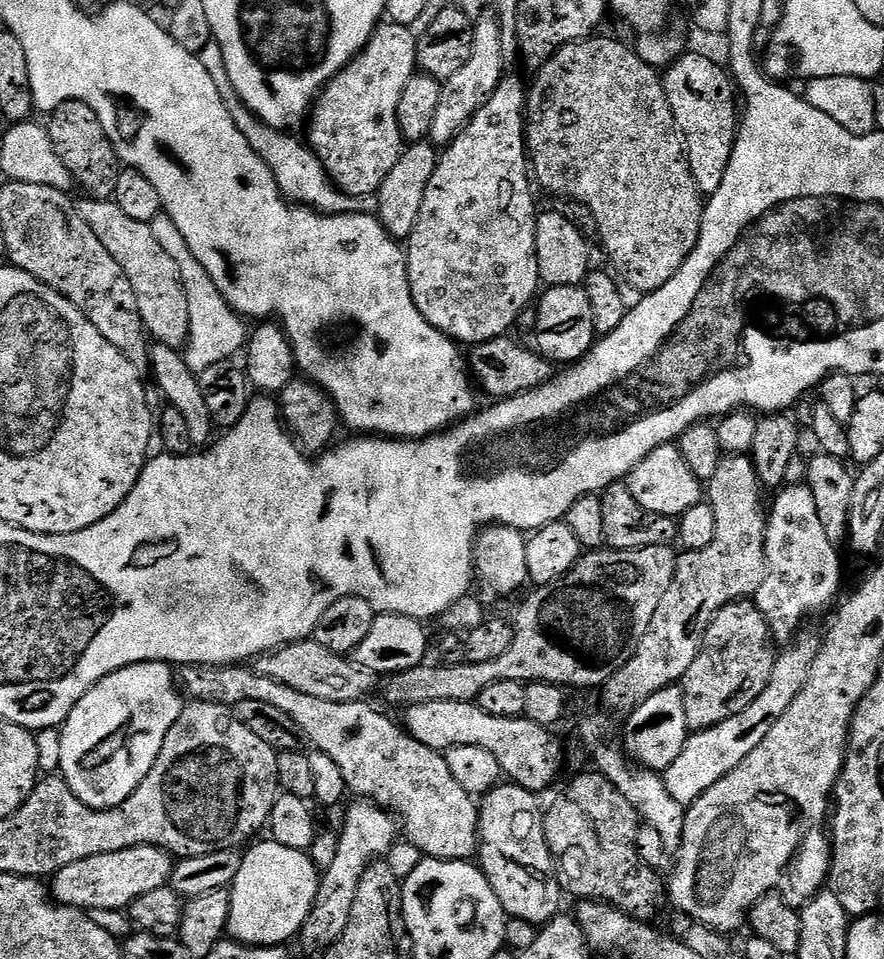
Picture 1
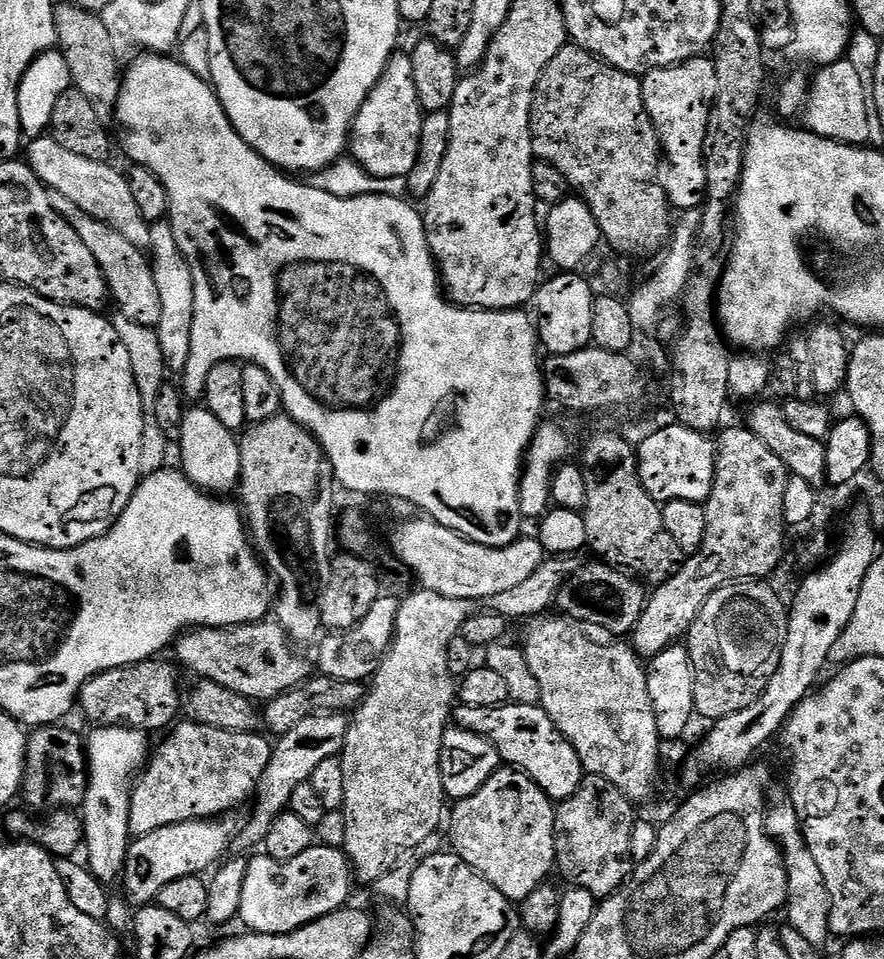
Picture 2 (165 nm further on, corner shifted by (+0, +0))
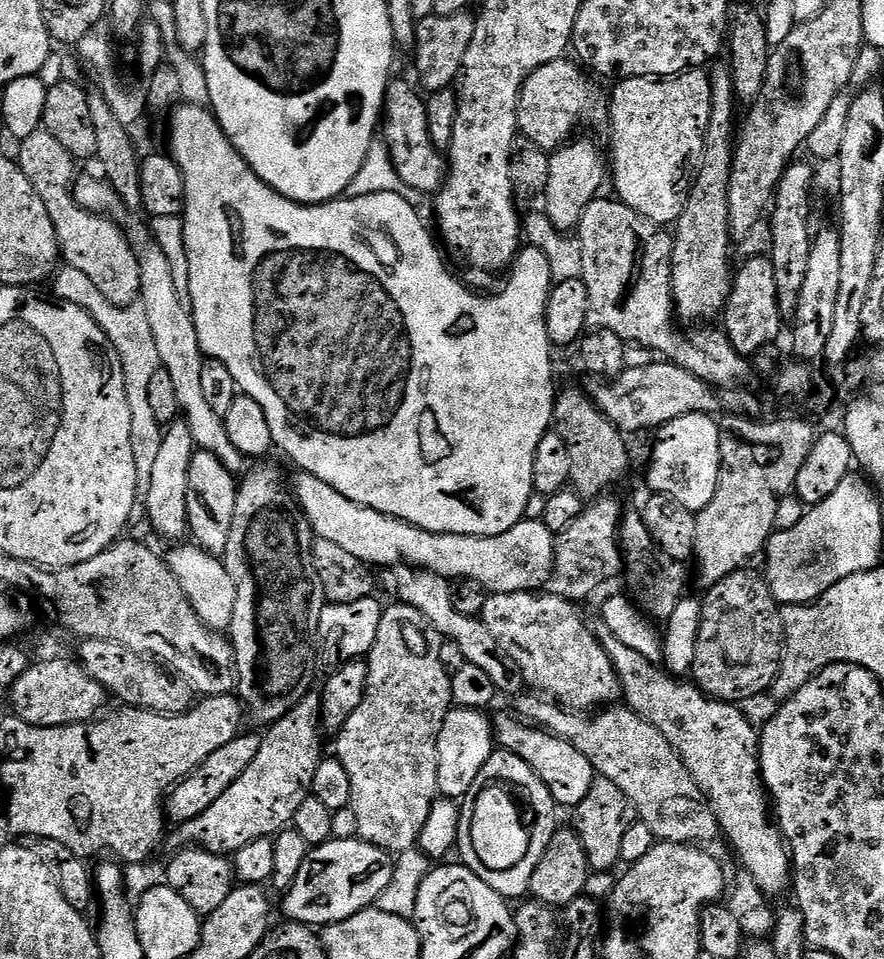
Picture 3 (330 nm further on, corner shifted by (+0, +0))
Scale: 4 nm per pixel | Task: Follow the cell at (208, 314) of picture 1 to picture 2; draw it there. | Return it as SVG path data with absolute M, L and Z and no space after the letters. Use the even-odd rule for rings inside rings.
M167 219L152 225L150 242L152 273L156 275L158 294L162 297L162 318L158 318L155 331L167 371L180 374L183 373L186 358L190 354L190 326L194 322L194 274L190 274L190 266L182 250L178 250L178 242L174 242L172 225Z

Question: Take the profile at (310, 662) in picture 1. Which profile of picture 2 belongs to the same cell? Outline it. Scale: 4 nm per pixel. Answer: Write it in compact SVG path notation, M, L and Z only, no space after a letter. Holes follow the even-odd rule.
M275 622L235 624L229 628L194 628L185 631L175 641L175 648L175 659L190 671L197 672L195 675L199 679L213 680L218 686L226 686L226 690L234 690L234 694L242 694L257 702L272 700L301 684L314 672L309 657L307 660L295 652L293 641Z

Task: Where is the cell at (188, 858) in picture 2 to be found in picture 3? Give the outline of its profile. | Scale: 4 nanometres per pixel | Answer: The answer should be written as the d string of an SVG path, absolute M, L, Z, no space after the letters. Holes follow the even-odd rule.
M313 690L294 706L282 719L260 736L260 749L254 762L242 770L242 774L198 818L173 827L167 833L167 847L179 850L185 846L205 848L219 856L231 857L242 846L258 838L275 838L289 827L298 806L312 795L314 774L322 759L322 713L320 693Z

